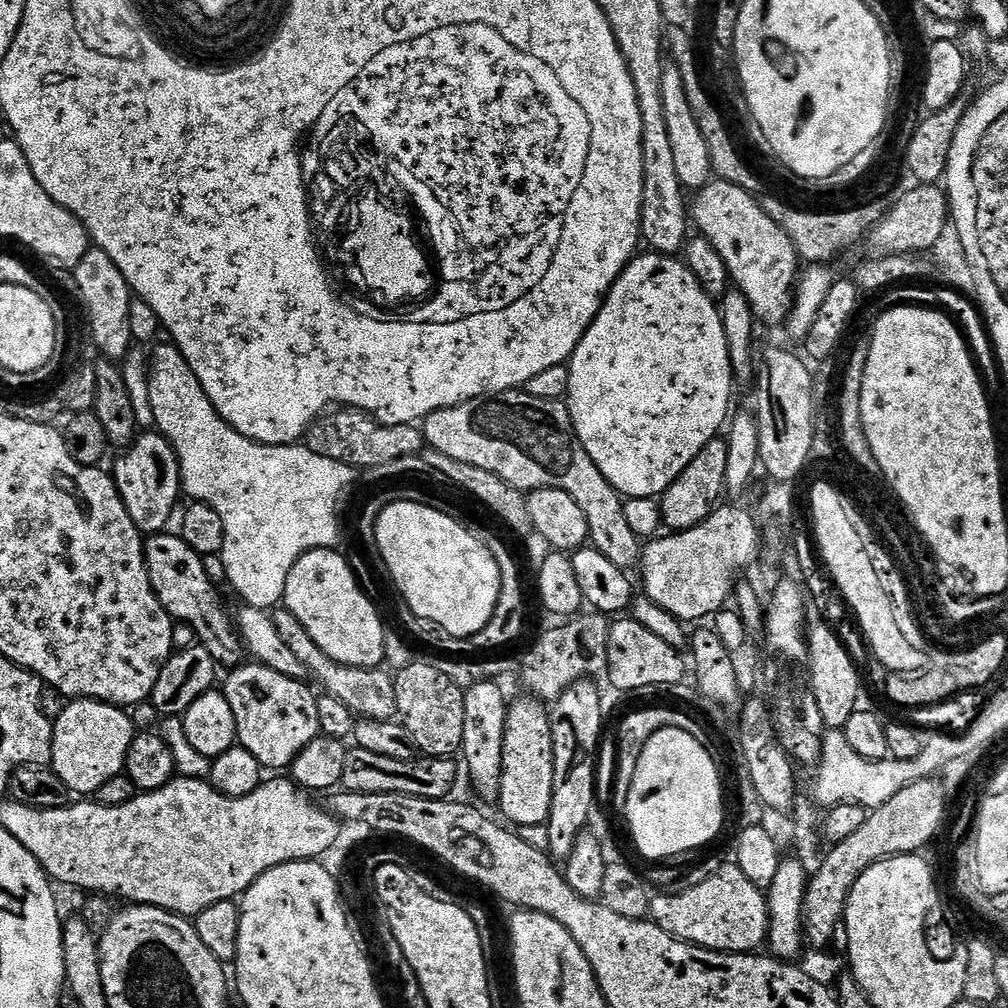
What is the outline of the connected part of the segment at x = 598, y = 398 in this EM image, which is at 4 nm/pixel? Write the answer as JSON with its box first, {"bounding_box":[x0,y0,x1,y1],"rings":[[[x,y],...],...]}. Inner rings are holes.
{"bounding_box":[566,250,734,498],"rings":[[[651,250],[645,251],[645,253],[645,256],[643,254],[633,256],[629,264],[622,270],[620,277],[612,284],[611,290],[604,297],[604,304],[600,307],[599,314],[586,330],[582,342],[578,342],[568,364],[570,386],[566,403],[574,430],[582,442],[586,454],[590,454],[594,466],[598,466],[598,470],[602,470],[602,478],[606,478],[606,482],[610,482],[610,486],[614,486],[614,490],[624,498],[646,498],[647,496],[659,498],[663,496],[664,491],[678,478],[678,474],[682,474],[682,470],[686,470],[686,466],[690,466],[690,462],[694,462],[694,454],[698,454],[698,450],[702,450],[702,446],[706,446],[706,442],[717,439],[721,435],[730,416],[728,407],[732,404],[732,388],[734,389],[730,348],[726,346],[726,330],[722,326],[717,301],[710,294],[706,294],[706,290],[702,290],[698,278],[694,278],[694,274],[683,259],[676,256],[664,256],[660,252]]]}

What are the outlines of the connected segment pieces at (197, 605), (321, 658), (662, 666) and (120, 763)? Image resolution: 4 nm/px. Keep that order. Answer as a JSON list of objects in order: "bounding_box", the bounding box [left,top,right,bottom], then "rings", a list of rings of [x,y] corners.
[{"bounding_box":[144,534,246,670],"rings":[[[152,534],[144,541],[144,561],[148,567],[148,577],[152,583],[154,594],[158,602],[171,614],[173,621],[189,624],[192,632],[197,636],[199,643],[216,660],[217,665],[231,670],[239,668],[246,660],[246,649],[243,640],[240,639],[240,633],[234,623],[233,613],[224,609],[224,604],[220,601],[220,592],[212,585],[212,580],[208,577],[208,572],[204,569],[205,561],[191,548],[180,534],[168,536],[169,534]]]},{"bounding_box":[271,607,397,720],"rings":[[[277,607],[271,613],[271,617],[274,630],[282,638],[283,644],[302,661],[302,666],[306,666],[311,679],[313,681],[316,679],[324,687],[322,689],[327,695],[344,703],[353,714],[360,718],[390,720],[396,716],[397,699],[394,693],[394,676],[391,671],[384,672],[383,667],[355,668],[334,662],[334,658],[326,655],[318,646],[318,642],[314,642],[314,638],[306,634],[306,626],[302,626],[302,622],[298,622],[298,618],[294,618],[294,614],[290,614],[288,608]]]},{"bounding_box":[606,618,686,692],"rings":[[[620,618],[620,620],[611,625],[608,630],[608,666],[606,669],[606,677],[620,692],[640,692],[643,688],[656,688],[659,684],[680,684],[684,680],[684,664],[686,668],[686,660],[684,660],[679,651],[671,648],[666,642],[662,642],[662,638],[658,638],[658,634],[650,634],[650,630],[646,630],[646,626],[639,624],[637,620],[631,618]]]},{"bounding_box":[51,700,138,794],"rings":[[[72,700],[52,726],[51,767],[66,782],[69,793],[95,794],[98,786],[125,771],[127,751],[138,732],[123,707],[101,700]]]}]

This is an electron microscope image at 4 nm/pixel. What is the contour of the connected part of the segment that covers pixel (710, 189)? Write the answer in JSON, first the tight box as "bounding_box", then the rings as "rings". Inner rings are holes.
{"bounding_box":[690,178,802,325],"rings":[[[713,178],[708,185],[695,193],[690,200],[690,220],[722,254],[731,283],[746,296],[757,321],[764,324],[783,325],[792,309],[792,297],[802,268],[794,242],[766,214],[763,203],[747,188],[728,180]],[[757,199],[757,200],[756,200]]]}

